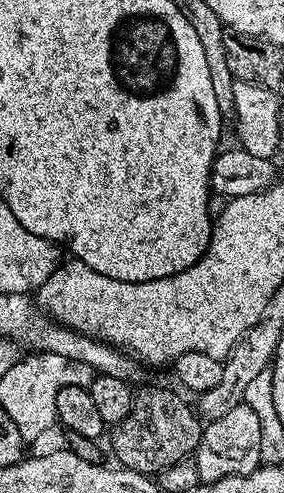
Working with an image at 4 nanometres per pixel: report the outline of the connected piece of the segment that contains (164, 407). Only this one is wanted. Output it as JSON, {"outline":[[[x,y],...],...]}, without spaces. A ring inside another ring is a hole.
{"outline":[[[143,386],[143,391],[139,390],[135,394],[128,417],[113,424],[108,440],[110,439],[110,447],[118,458],[115,460],[126,470],[157,477],[162,470],[193,456],[202,436],[203,424],[195,408],[191,404],[189,407],[176,392],[169,391],[166,387],[148,386]]]}

